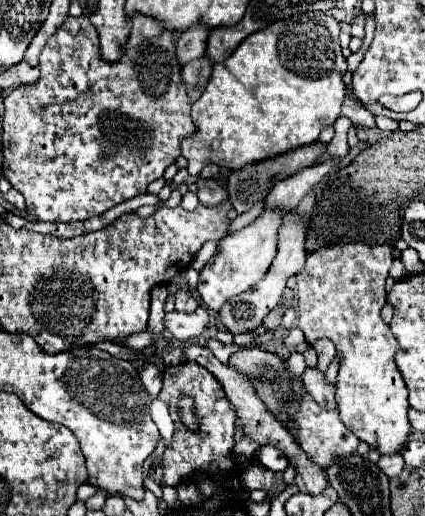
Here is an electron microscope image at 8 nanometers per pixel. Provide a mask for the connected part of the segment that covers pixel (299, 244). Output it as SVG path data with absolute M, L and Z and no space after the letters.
M290 211L284 217L284 223L280 227L280 235L278 235L278 255L274 259L274 263L270 265L268 273L264 275L264 279L254 285L252 289L248 289L246 293L236 295L232 301L224 303L224 307L220 307L220 321L226 327L226 331L230 331L232 335L236 333L248 333L254 331L256 327L262 325L262 319L278 305L284 289L286 289L286 281L290 275L296 275L302 271L304 261L306 261L306 249L304 249L304 227L302 227L302 219Z

